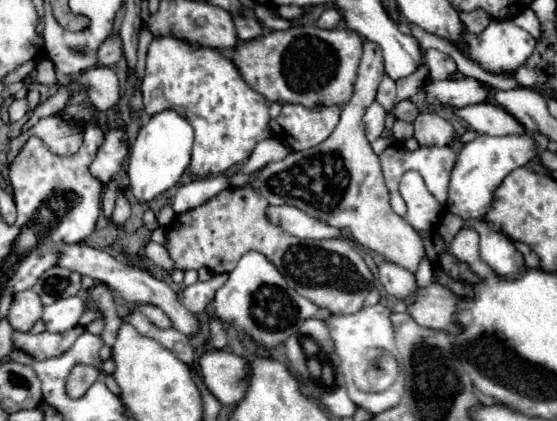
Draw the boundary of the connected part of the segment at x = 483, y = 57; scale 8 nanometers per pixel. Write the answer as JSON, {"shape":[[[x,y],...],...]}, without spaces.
{"shape":[[[492,20],[480,36],[468,32],[468,48],[472,48],[468,58],[492,74],[514,72],[528,60],[534,46],[536,40],[512,20]]]}

